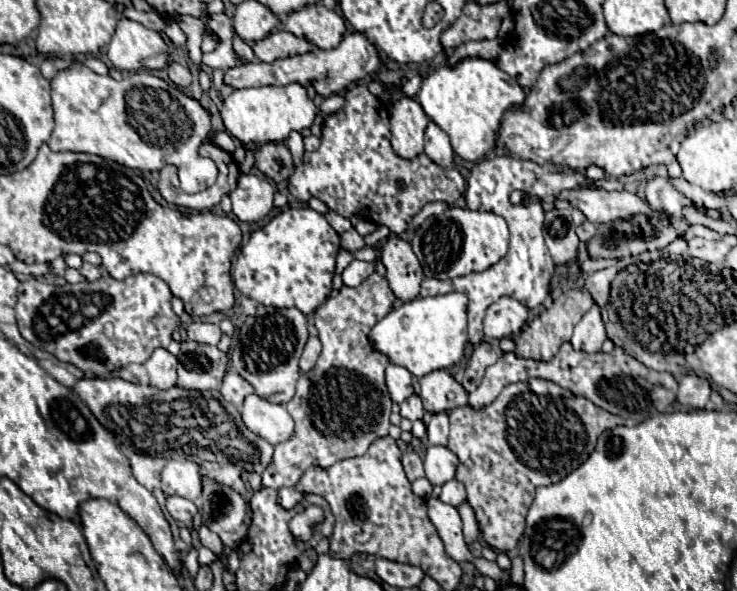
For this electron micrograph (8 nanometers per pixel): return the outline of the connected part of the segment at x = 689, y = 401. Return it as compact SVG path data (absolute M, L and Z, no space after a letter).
M685 374L679 378L677 400L681 404L691 406L693 410L705 408L709 402L709 394L711 394L711 386L707 378L701 378L697 374Z

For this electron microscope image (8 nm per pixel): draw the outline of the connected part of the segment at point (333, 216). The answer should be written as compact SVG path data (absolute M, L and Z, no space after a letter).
M334 211L327 212L326 218L329 220L331 226L340 234L353 227L349 219L337 215Z

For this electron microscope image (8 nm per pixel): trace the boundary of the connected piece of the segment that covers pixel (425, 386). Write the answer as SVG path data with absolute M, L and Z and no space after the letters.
M435 370L419 378L419 396L427 412L449 412L467 404L465 388L447 372Z

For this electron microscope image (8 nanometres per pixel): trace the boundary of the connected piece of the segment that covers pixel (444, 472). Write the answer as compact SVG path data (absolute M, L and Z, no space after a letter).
M429 446L427 454L425 454L425 478L431 484L445 484L449 480L455 478L455 468L457 468L459 460L457 456L445 448L445 446Z

